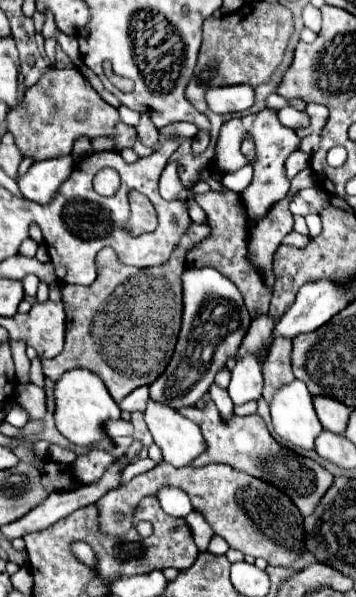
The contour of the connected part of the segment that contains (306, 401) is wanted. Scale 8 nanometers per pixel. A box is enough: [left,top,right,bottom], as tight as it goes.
[269,379,323,449]

